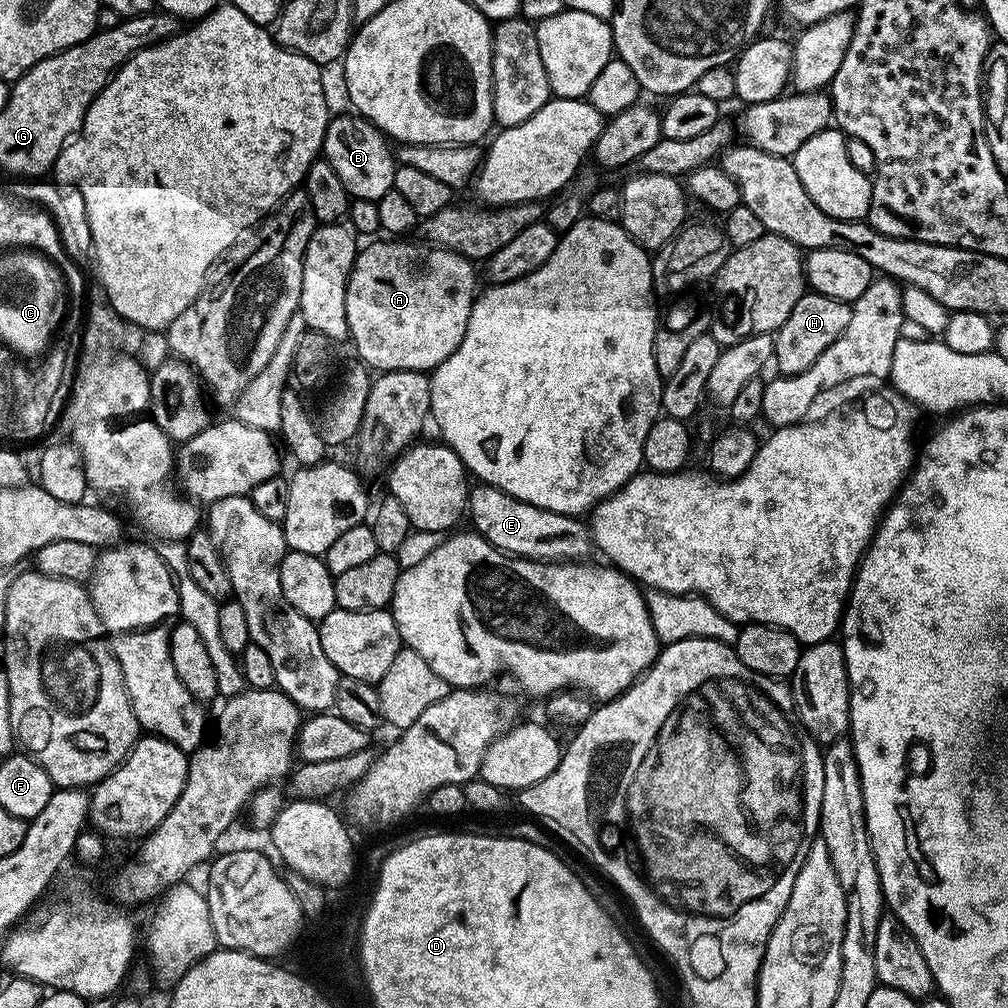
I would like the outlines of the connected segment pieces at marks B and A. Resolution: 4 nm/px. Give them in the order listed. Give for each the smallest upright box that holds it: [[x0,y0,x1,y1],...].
[[323,114,398,200],[346,238,477,373]]

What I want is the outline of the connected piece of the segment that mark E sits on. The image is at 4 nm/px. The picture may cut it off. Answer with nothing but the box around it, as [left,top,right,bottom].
[469,487,586,558]

